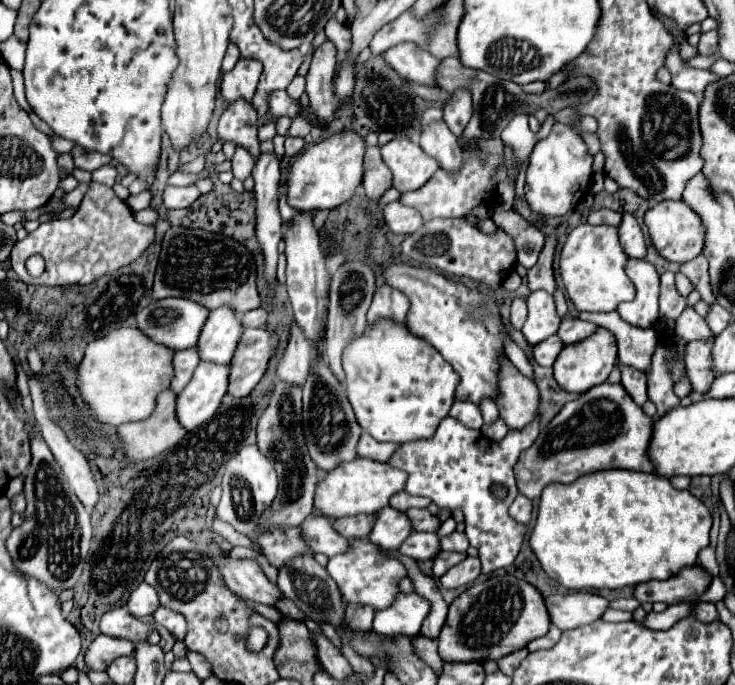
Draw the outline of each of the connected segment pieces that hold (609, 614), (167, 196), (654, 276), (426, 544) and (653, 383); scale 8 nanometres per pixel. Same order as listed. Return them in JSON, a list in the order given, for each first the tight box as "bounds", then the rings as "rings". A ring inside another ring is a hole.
[{"bounds":[601,608,633,622],"rings":[[[609,608],[605,612],[605,616],[601,616],[601,618],[607,620],[607,622],[629,622],[629,620],[633,620],[633,614],[631,612],[621,612],[621,610]]]},{"bounds":[163,186,201,208],"rings":[[[167,186],[163,192],[163,204],[167,208],[189,208],[199,198],[199,194],[201,192],[195,186],[187,186],[187,188]]]},{"bounds":[617,258,659,328],"rings":[[[633,258],[625,266],[625,272],[635,284],[637,296],[631,302],[621,302],[617,306],[617,312],[625,322],[637,328],[653,328],[659,320],[659,274],[647,260]]]},{"bounds":[399,532,439,560],"rings":[[[411,532],[399,546],[399,552],[403,556],[413,556],[413,560],[429,560],[437,556],[439,550],[439,538],[433,532]]]},{"bounds":[647,344,679,418],"rings":[[[661,344],[653,354],[651,370],[647,372],[647,386],[649,386],[649,400],[657,406],[655,418],[665,416],[669,410],[679,406],[679,398],[673,394],[673,382],[665,376],[665,352],[661,352]]]}]

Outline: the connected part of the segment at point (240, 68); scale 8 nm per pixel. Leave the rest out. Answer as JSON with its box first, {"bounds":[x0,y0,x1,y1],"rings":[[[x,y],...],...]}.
{"bounds":[221,58,261,102],"rings":[[[239,58],[235,68],[231,72],[223,74],[221,96],[227,102],[233,102],[237,98],[245,98],[247,102],[251,102],[251,98],[257,90],[259,74],[261,74],[261,62],[257,62],[253,58]]]}

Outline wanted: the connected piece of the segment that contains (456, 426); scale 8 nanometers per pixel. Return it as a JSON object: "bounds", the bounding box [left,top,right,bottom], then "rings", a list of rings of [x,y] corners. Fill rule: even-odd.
{"bounds":[389,416,541,572],"rings":[[[447,416],[437,428],[433,440],[417,440],[413,444],[403,444],[389,458],[389,466],[407,472],[405,492],[427,496],[439,510],[461,510],[464,515],[465,530],[471,546],[479,550],[479,560],[483,564],[483,572],[493,572],[507,568],[513,564],[523,536],[525,526],[513,524],[507,510],[509,504],[519,494],[513,466],[519,460],[519,454],[533,444],[539,434],[541,416],[535,416],[535,422],[527,424],[521,430],[509,430],[507,436],[499,442],[489,440],[481,434],[481,430],[467,428],[463,422]],[[491,484],[505,484],[509,494],[505,500],[493,498],[489,492]]]}

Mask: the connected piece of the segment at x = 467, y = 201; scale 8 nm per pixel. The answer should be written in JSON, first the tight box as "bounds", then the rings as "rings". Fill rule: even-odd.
{"bounds":[399,140,499,222],"rings":[[[471,140],[471,152],[465,152],[465,168],[461,170],[461,176],[445,176],[445,172],[437,170],[433,174],[433,178],[419,190],[403,192],[399,202],[415,208],[423,216],[423,222],[429,222],[435,218],[461,218],[463,214],[467,214],[471,208],[475,208],[479,204],[493,204],[495,192],[493,192],[491,176],[493,176],[497,164],[499,164],[497,156],[479,152]],[[481,158],[485,158],[487,162],[483,164]]]}

